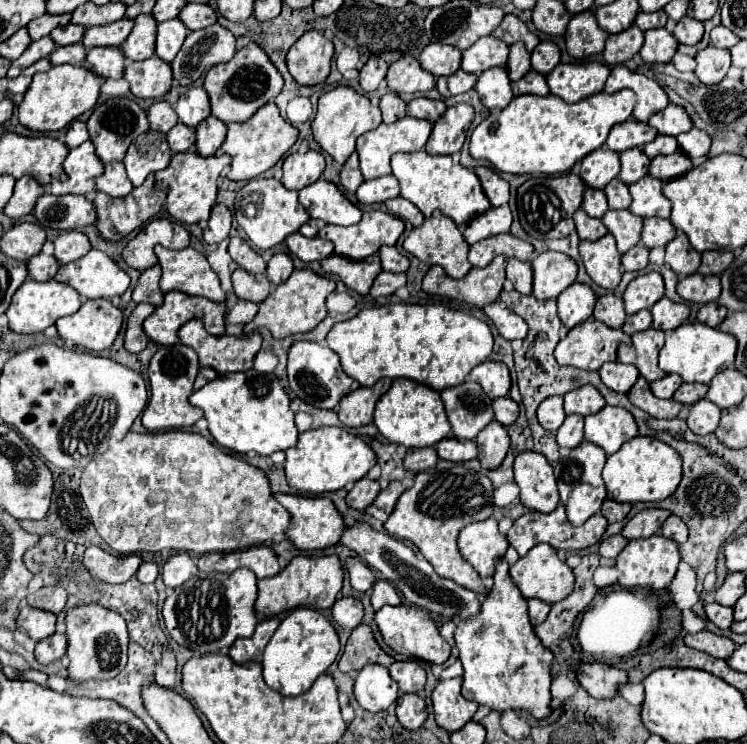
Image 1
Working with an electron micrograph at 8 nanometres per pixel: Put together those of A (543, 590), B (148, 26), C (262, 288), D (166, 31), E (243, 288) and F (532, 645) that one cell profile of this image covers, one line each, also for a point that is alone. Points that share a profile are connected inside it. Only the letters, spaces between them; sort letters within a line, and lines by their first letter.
A
B
C E
D
F

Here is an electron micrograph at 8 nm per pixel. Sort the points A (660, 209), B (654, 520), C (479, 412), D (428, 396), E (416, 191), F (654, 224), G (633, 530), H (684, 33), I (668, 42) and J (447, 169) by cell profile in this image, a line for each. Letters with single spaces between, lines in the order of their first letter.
A
B G
C
D
E J
F
H
I

